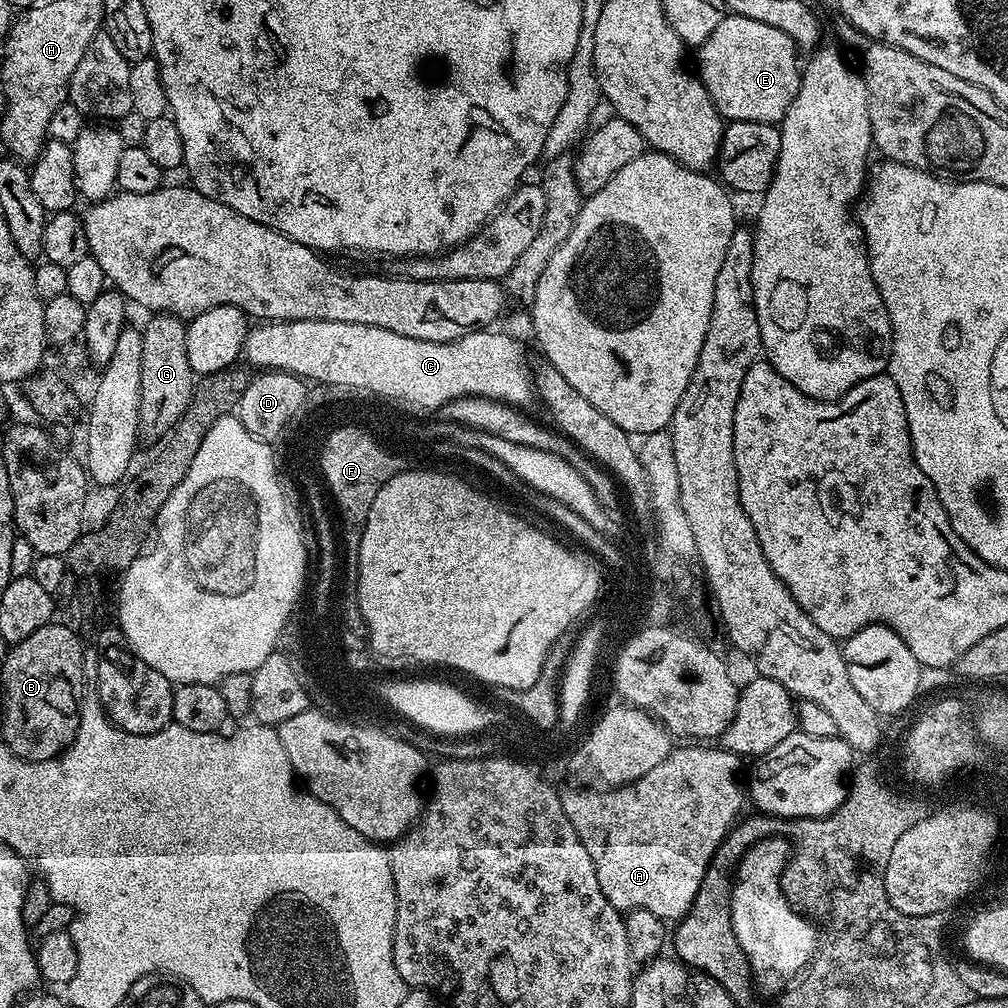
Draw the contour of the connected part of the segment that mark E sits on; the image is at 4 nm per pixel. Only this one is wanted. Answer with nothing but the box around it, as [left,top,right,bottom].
[695,15,801,124]

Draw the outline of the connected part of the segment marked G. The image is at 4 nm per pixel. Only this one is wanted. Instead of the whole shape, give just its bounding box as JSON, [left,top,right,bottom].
[140,314,194,441]

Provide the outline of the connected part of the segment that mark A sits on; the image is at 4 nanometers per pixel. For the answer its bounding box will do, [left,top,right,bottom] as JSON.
[561,746,746,922]

